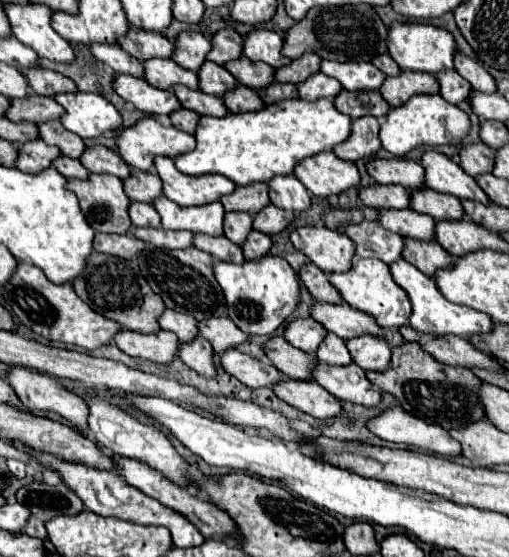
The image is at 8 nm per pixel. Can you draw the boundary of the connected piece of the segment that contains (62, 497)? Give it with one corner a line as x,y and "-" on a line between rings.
26,484
18,490
16,494
18,502
28,506
28,510
32,512
24,532
28,536
46,540
46,522
54,516
74,516
80,514
84,510
82,500
66,486
66,484

